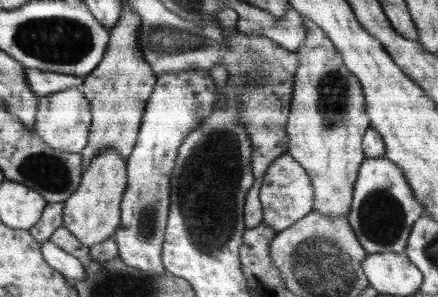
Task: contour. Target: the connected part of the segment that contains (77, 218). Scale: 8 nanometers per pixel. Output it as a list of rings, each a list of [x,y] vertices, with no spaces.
[[[114,149],[98,152],[87,165],[79,189],[64,202],[62,226],[88,248],[112,238],[120,225],[121,201],[126,185],[127,164],[120,156],[120,152]]]

